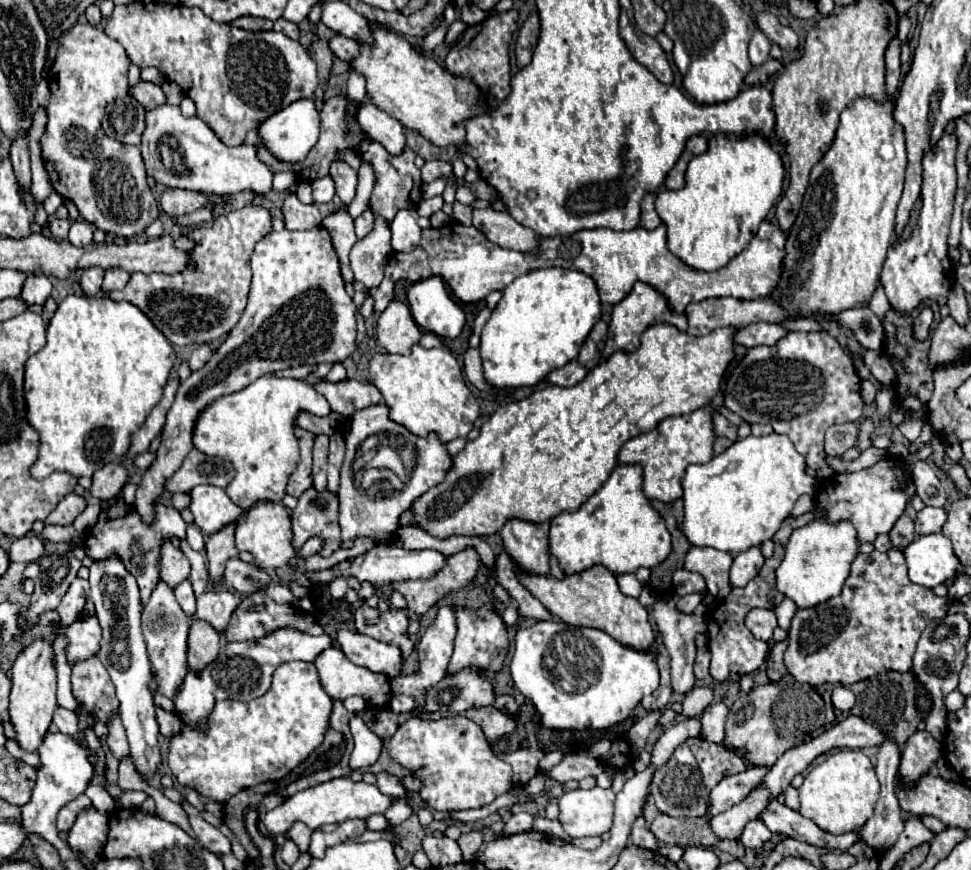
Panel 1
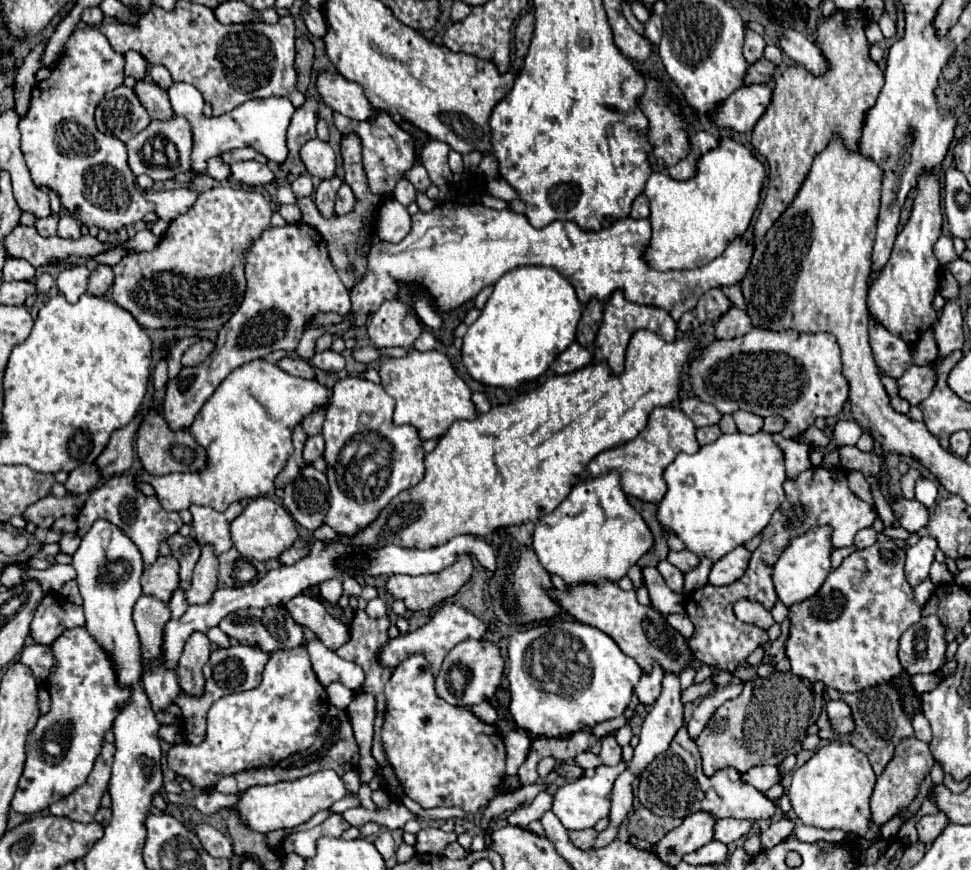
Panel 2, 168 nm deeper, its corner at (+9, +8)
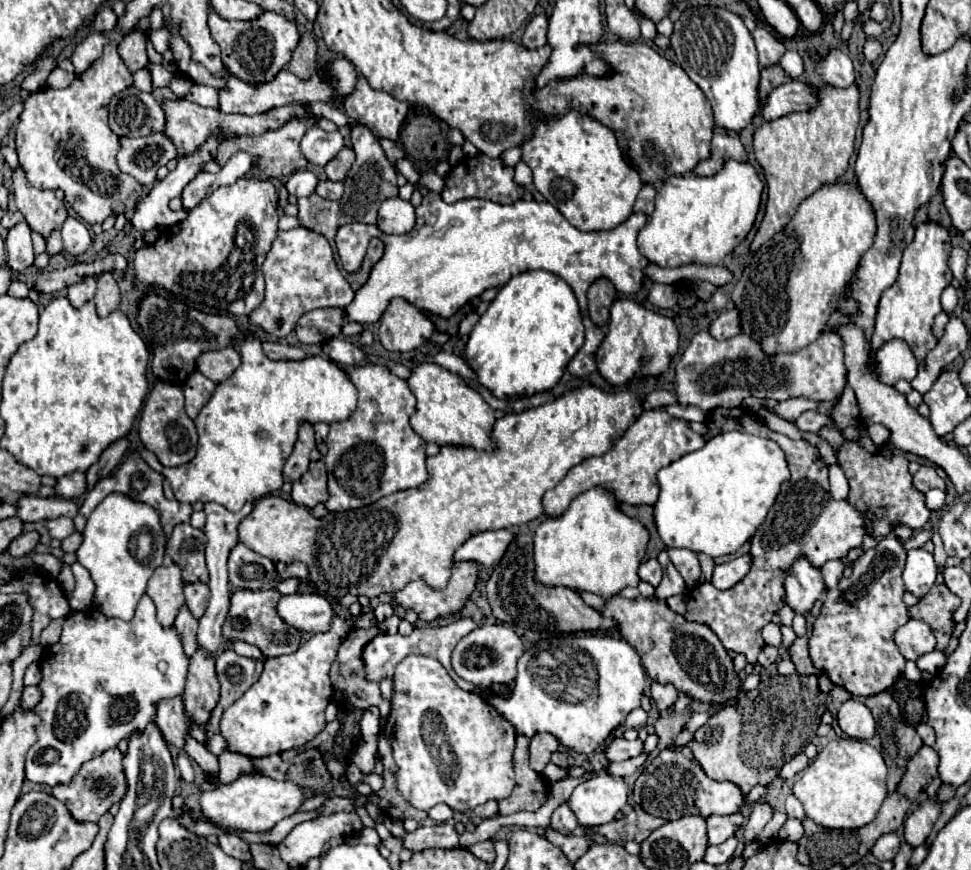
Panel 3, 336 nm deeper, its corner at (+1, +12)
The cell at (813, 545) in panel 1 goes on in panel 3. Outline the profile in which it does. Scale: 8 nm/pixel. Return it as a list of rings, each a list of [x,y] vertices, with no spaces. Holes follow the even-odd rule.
[[[798,557],[786,573],[786,603],[800,615],[808,613],[812,605],[826,591],[822,569],[812,565],[806,557]]]

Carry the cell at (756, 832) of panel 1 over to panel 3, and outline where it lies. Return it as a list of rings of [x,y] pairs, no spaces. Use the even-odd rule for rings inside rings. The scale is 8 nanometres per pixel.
[[[734,813],[734,815],[724,815],[724,817],[718,817],[718,815],[712,815],[706,819],[706,825],[708,825],[708,843],[710,845],[720,845],[724,843],[728,837],[732,837],[738,827],[744,823],[744,815],[742,813]]]

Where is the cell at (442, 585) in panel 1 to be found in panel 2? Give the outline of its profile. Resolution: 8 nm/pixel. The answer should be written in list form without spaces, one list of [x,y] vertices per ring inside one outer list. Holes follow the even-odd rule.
[[[462,555],[454,565],[440,573],[409,576],[392,575],[386,583],[388,593],[394,599],[404,601],[410,611],[432,609],[448,597],[454,597],[460,587],[470,579],[472,563],[468,555]]]

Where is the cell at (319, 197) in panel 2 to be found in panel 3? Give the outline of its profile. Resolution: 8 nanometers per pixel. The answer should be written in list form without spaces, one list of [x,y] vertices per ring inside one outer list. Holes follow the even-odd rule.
[[[344,147],[324,169],[326,169],[326,179],[328,181],[344,181],[350,167],[354,163],[354,151]]]

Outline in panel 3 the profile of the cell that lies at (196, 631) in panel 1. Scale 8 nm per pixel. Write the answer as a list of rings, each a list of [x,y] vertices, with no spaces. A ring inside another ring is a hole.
[[[198,647],[190,657],[190,669],[184,689],[184,707],[192,721],[196,721],[202,729],[216,707],[220,697],[220,683],[214,671],[214,655],[206,649]]]

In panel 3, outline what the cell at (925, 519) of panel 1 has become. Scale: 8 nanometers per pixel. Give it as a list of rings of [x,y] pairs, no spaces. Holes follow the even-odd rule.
[[[864,431],[858,441],[842,443],[838,461],[850,483],[848,501],[862,513],[866,513],[866,507],[870,507],[878,517],[876,521],[868,519],[868,531],[872,531],[876,537],[892,533],[896,523],[908,525],[910,529],[922,529],[926,525],[930,519],[930,509],[924,503],[924,495],[912,487],[912,475],[908,473],[908,459],[904,455],[892,453],[888,445],[874,445]]]

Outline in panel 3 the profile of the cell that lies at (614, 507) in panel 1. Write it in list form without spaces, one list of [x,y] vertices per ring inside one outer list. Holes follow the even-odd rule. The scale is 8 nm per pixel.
[[[592,487],[580,493],[562,515],[546,517],[536,527],[536,579],[544,585],[564,585],[608,599],[628,585],[638,585],[638,567],[646,555],[648,541],[648,529],[618,509],[618,499],[610,489]]]

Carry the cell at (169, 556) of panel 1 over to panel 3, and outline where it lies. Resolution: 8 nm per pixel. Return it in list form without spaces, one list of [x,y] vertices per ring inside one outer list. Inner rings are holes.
[[[172,563],[168,567],[160,565],[152,579],[148,581],[146,595],[154,601],[158,609],[158,621],[168,627],[174,623],[176,613],[180,605],[184,605],[184,581],[182,581],[182,569]]]

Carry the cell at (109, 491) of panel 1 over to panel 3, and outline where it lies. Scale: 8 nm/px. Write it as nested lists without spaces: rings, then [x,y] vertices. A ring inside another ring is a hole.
[[[76,471],[76,473],[70,473],[70,475],[64,475],[58,479],[56,483],[56,493],[60,497],[66,497],[66,499],[74,499],[74,497],[80,497],[88,491],[88,483],[86,483],[86,473],[84,471]]]

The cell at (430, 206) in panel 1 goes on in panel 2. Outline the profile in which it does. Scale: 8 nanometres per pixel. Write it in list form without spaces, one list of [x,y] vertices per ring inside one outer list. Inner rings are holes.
[[[416,163],[416,165],[414,165],[412,169],[408,169],[408,173],[404,173],[402,177],[404,177],[406,181],[410,181],[418,191],[426,191],[426,189],[430,187],[430,183],[432,183],[422,163]]]

